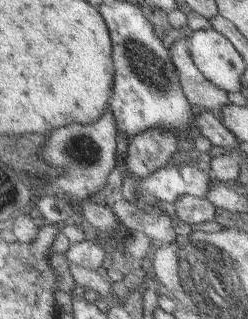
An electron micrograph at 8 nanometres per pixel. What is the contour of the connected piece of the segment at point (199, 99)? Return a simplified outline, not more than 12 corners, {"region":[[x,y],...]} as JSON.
{"region":[[187,38],[168,53],[180,88],[193,110],[218,112],[227,93],[194,65]]}

